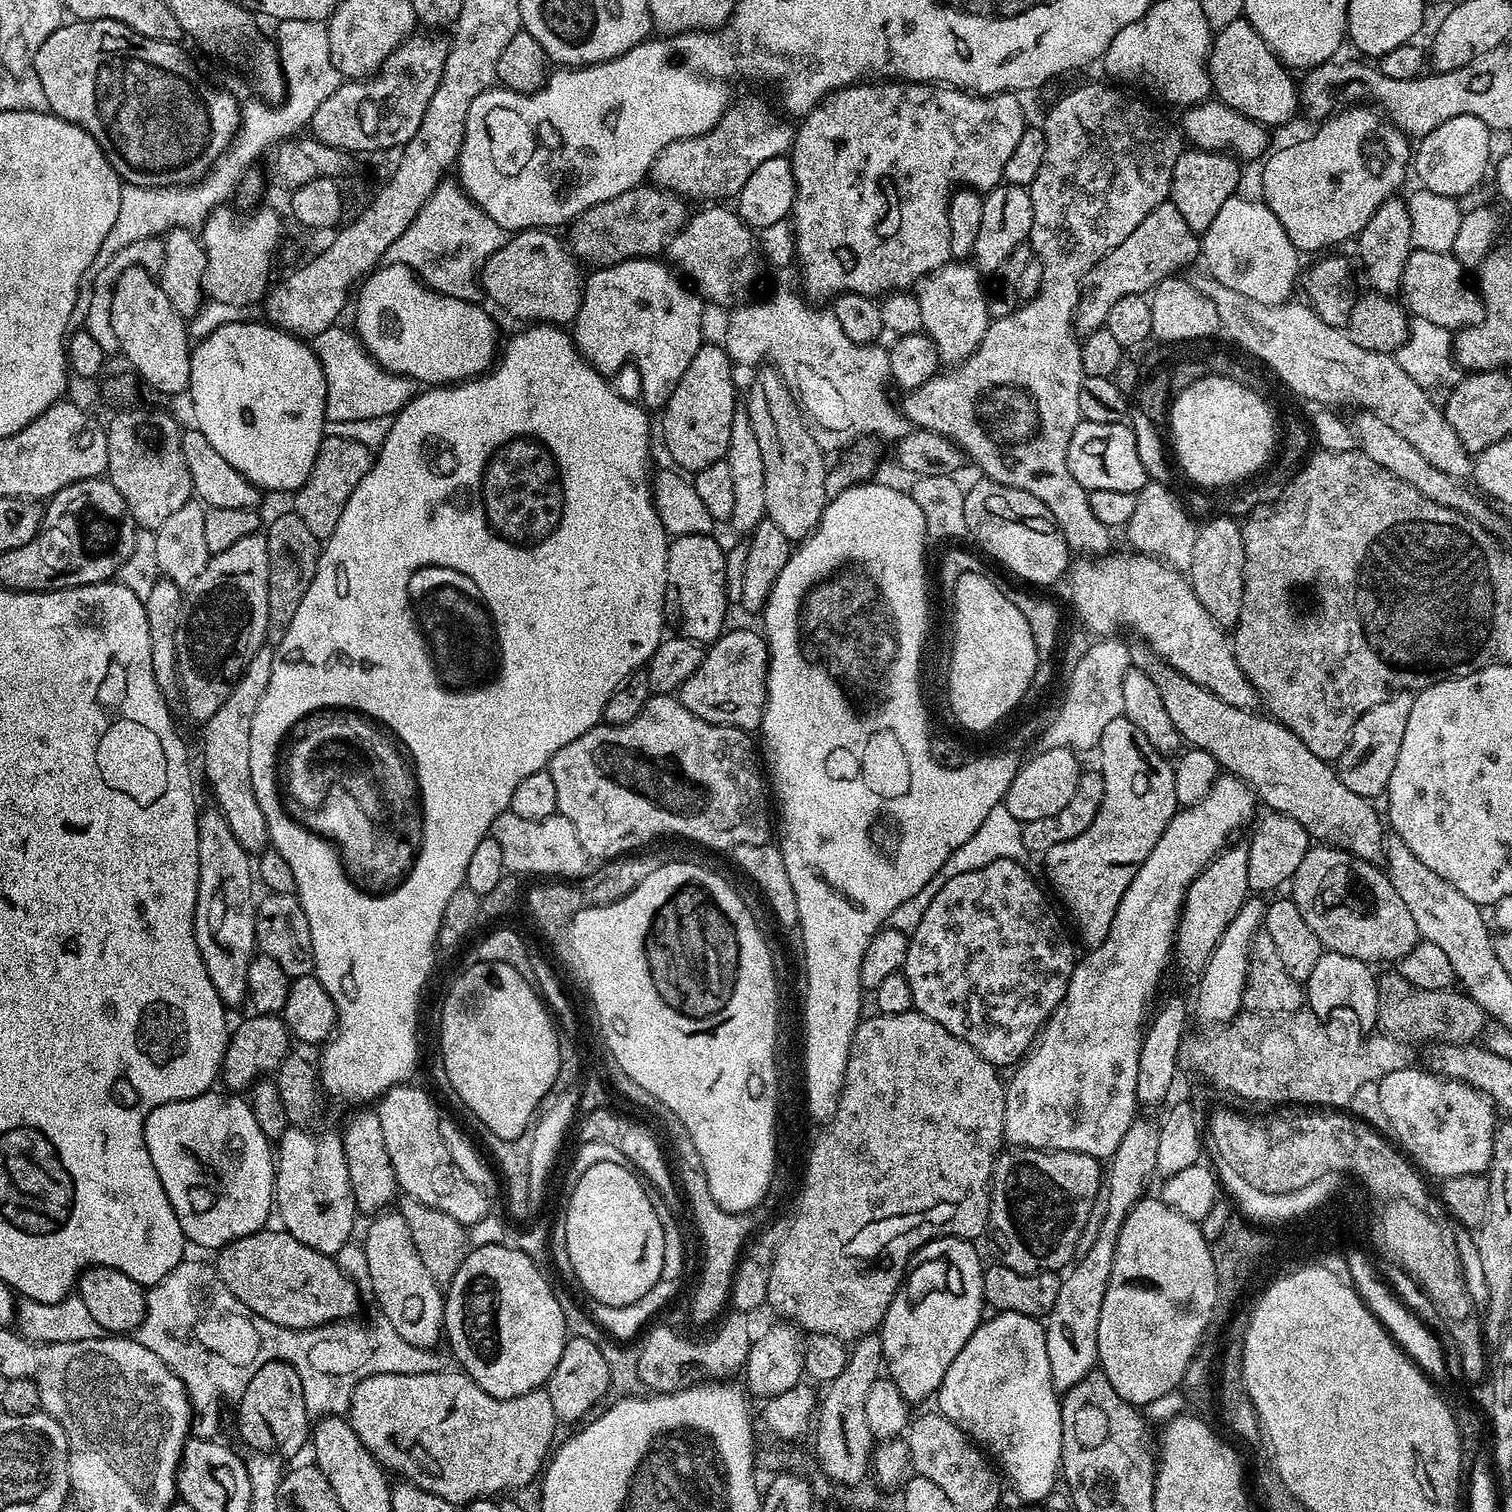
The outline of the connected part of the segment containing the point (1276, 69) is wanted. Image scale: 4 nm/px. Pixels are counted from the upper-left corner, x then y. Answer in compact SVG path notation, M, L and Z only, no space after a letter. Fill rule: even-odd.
M1243 18L1215 33L1207 67L1212 92L1220 103L1262 125L1284 124L1298 112L1298 84L1295 79L1292 81L1293 73L1280 63L1279 56L1268 47L1258 30Z

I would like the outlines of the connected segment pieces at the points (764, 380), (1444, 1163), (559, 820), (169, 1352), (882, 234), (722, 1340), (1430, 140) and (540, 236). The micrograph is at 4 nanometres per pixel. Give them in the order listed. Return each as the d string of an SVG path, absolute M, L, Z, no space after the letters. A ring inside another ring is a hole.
M764 366L757 372L760 373L748 388L746 409L749 424L754 428L754 437L762 450L766 516L774 522L774 526L778 526L778 530L782 530L782 534L786 534L788 540L799 542L816 531L824 507L828 505L824 485L828 472L824 464L826 456L812 437L812 428L796 397L775 368Z
M1421 1068L1394 1070L1376 1084L1382 1110L1392 1127L1391 1135L1400 1139L1399 1147L1428 1176L1447 1178L1487 1173L1498 1127L1498 1112L1492 1101L1461 1080L1449 1080Z
M509 810L492 823L490 834L498 846L502 846L505 869L524 878L576 878L572 876L582 875L584 867L590 864L590 857L585 854L582 842L578 842L574 826L559 814L538 822L526 822L526 818L518 818L518 814Z
M157 1284L151 1285L145 1291L146 1314L145 1323L150 1326L149 1347L166 1362L169 1370L184 1383L184 1389L188 1391L192 1402L192 1410L196 1417L194 1420L194 1432L199 1439L211 1440L217 1435L216 1431L220 1428L220 1399L225 1396L231 1402L239 1401L250 1379L268 1361L282 1361L294 1366L298 1374L299 1381L302 1382L302 1392L305 1402L308 1403L308 1414L312 1418L322 1418L326 1415L345 1415L351 1409L353 1391L357 1385L370 1376L378 1374L412 1374L412 1368L404 1368L400 1360L408 1356L404 1352L406 1340L398 1334L390 1320L385 1318L383 1313L377 1313L370 1324L360 1322L358 1318L345 1318L340 1321L332 1321L330 1324L317 1325L315 1328L294 1329L290 1327L278 1326L277 1323L266 1322L259 1319L252 1319L247 1313L236 1308L236 1364L224 1362L214 1354L214 1350L204 1344L204 1340L194 1332L192 1326L192 1312L184 1312L184 1308L192 1308L188 1304L188 1296L180 1292L180 1288L160 1288Z
M891 78L883 82L857 82L848 85L847 88L837 88L832 95L824 97L814 111L799 121L800 128L798 124L790 149L796 187L790 213L792 231L796 233L794 260L797 265L800 263L800 272L804 275L804 288L809 292L807 295L816 302L824 302L820 300L826 299L827 296L835 298L841 292L880 298L889 292L902 292L919 285L924 277L949 263L952 251L948 206L952 203L952 193L961 186L991 190L1004 180L1006 161L1010 159L1010 154L1014 154L1014 146L1018 146L1018 138L1022 138L1026 127L1024 108L1020 105L1020 100L1019 95L1010 92L982 96L971 90L953 88L943 82L901 82Z
M747 1319L728 1320L709 1340L687 1340L679 1336L672 1328L647 1329L648 1337L640 1348L640 1357L636 1360L636 1372L652 1394L675 1392L697 1383L698 1377L728 1378L731 1372L739 1373L750 1354L754 1332L748 1329Z
M1459 116L1442 122L1438 130L1426 134L1414 148L1414 176L1420 179L1423 187L1435 194L1446 197L1461 198L1471 188L1480 184L1484 175L1489 175L1492 156L1493 133L1482 122L1482 118ZM1488 159L1489 164L1488 164Z
M537 226L509 235L508 241L497 252L490 254L490 258L484 262L480 270L478 283L483 295L485 297L488 295L502 311L509 312L520 320L528 320L524 322L543 322L557 326L571 325L582 306L585 277L580 276L581 265L572 255L567 243L561 237L559 240L556 234L555 231Z

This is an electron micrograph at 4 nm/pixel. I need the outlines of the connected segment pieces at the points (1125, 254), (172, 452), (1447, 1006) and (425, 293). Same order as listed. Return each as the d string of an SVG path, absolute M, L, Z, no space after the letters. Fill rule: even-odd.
M1171 202L1159 204L1142 222L1138 230L1122 242L1114 250L1097 262L1087 280L1082 285L1080 301L1076 307L1074 328L1077 333L1087 334L1105 327L1108 323L1110 306L1118 302L1126 294L1144 294L1156 287L1156 285L1175 277L1179 268L1192 264L1202 252L1202 244L1198 239L1198 233L1186 226L1182 214L1178 214L1176 207Z
M125 407L125 412L120 412L112 421L107 421L106 431L108 433L108 471L106 478L126 498L126 506L130 514L136 519L141 529L149 528L155 530L174 514L174 510L184 506L186 502L193 499L192 479L190 470L186 466L186 458L182 454L180 438L182 435L181 425L176 425L176 420L168 412L159 412L156 408L134 408Z
M1392 970L1378 980L1378 1014L1376 1023L1379 1031L1396 1040L1428 1040L1446 1044L1470 1044L1484 1028L1485 1012L1463 991L1422 990L1414 982L1406 982L1398 970Z
M385 263L383 266L377 267L375 271L359 285L359 288L361 287L360 293L358 293L358 288L354 296L354 308L356 304L356 324L354 323L354 331L356 335L360 337L361 342L364 343L364 349L366 349L387 372L397 372L400 376L410 376L413 380L424 386L447 386L466 380L475 380L476 377L482 376L485 372L489 371L498 356L498 344L496 348L496 324L492 321L491 314L488 313L486 309L479 308L476 302L458 302L453 296L434 294L432 289L427 287L424 281L417 277L415 271L410 270L409 265L407 268L404 264L387 264L388 263Z

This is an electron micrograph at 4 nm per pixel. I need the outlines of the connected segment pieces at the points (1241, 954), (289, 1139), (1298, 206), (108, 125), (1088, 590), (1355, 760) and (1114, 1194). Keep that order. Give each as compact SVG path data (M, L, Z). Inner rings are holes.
M1249 895L1248 900L1242 906L1242 910L1234 919L1226 926L1226 930L1222 934L1222 938L1214 946L1214 950L1210 954L1210 958L1206 962L1204 971L1199 973L1198 980L1200 985L1196 988L1196 1008L1194 1004L1194 1012L1201 1016L1204 1020L1220 1020L1219 1022L1227 1022L1241 1011L1240 1003L1242 1002L1242 994L1244 987L1248 981L1248 966L1252 954L1252 939L1256 937L1257 932L1261 931L1262 921L1264 919L1265 901L1259 895Z
M289 1127L279 1137L278 1159L275 1161L275 1207L280 1208L280 1220L283 1231L289 1232L298 1242L310 1246L319 1252L334 1254L342 1250L344 1244L353 1239L352 1227L356 1224L358 1213L352 1201L350 1174L346 1170L344 1141L332 1132L320 1132L315 1136L307 1127Z
M1349 106L1335 116L1329 116L1317 128L1320 129L1313 136L1308 136L1297 144L1288 144L1276 153L1273 151L1263 161L1264 169L1260 172L1264 203L1274 214L1274 218L1282 222L1282 230L1286 230L1290 242L1304 254L1320 254L1328 250L1323 248L1328 248L1331 244L1340 244L1351 236L1352 239L1359 237L1366 222L1374 218L1378 206L1395 197L1399 193L1396 191L1403 186L1404 179L1410 176L1409 137L1375 107Z
M77 20L61 24L34 54L34 70L38 70L38 82L42 82L42 90L46 94L47 111L53 116L60 116L86 130L98 142L98 146L106 154L110 166L118 173L124 184L133 184L143 188L175 188L181 184L195 184L207 176L216 166L216 159L232 147L232 140L240 128L239 99L235 100L228 92L207 84L200 76L195 76L196 68L188 61L186 53L180 49L179 43L171 40L155 40L138 34L130 26L117 20Z
M1127 550L1100 554L1095 558L1080 558L1071 565L1066 573L1068 588L1072 591L1072 604L1080 615L1080 620L1097 637L1111 637L1119 633L1119 628L1129 628L1143 643L1147 644L1156 655L1161 656L1171 668L1178 670L1190 682L1210 690L1222 702L1239 708L1255 709L1258 697L1254 686L1246 678L1244 671L1238 666L1236 655L1232 653L1232 646L1225 629L1219 628L1206 614L1202 602L1192 592L1189 577L1183 571L1177 570L1171 564L1156 559L1155 556L1145 556L1143 552Z
M1397 692L1387 704L1374 706L1371 712L1364 712L1352 728L1351 739L1377 740L1380 748L1372 752L1369 760L1360 756L1351 756L1351 751L1345 750L1338 761L1338 775L1340 781L1354 794L1376 798L1376 795L1387 793L1390 774L1394 770L1394 762L1398 762L1398 750L1402 746L1402 734L1406 734L1406 718L1410 718L1410 706L1414 699L1413 693ZM1384 716L1396 716L1396 720L1384 720Z
M1137 1118L1133 1120L1130 1130L1126 1130L1126 1134L1122 1137L1122 1142L1118 1142L1118 1150L1114 1150L1114 1154L1107 1161L1106 1164L1106 1214L1102 1221L1102 1227L1098 1233L1098 1239L1094 1242L1094 1247L1085 1256L1079 1257L1071 1265L1070 1271L1061 1279L1061 1284L1058 1292L1058 1299L1054 1302L1054 1306L1048 1313L1045 1321L1045 1332L1047 1340L1047 1353L1049 1355L1050 1361L1050 1372L1052 1384L1055 1386L1058 1392L1065 1392L1073 1388L1074 1385L1080 1384L1081 1381L1087 1379L1093 1372L1092 1368L1095 1369L1097 1362L1099 1361L1099 1356L1097 1354L1097 1344L1098 1344L1098 1318L1100 1317L1100 1312L1102 1308L1102 1298L1105 1296L1106 1286L1108 1285L1108 1280L1110 1278L1110 1270L1112 1269L1112 1263L1114 1262L1114 1250L1118 1246L1118 1234L1122 1230L1122 1226L1126 1222L1126 1218L1130 1214L1130 1210L1134 1210L1134 1206L1139 1200L1145 1199L1146 1193L1144 1192L1148 1188L1148 1183L1151 1182L1152 1176L1156 1172L1156 1163L1158 1162L1158 1134L1160 1133L1159 1127L1155 1123L1151 1124L1148 1120L1143 1120L1143 1118Z

